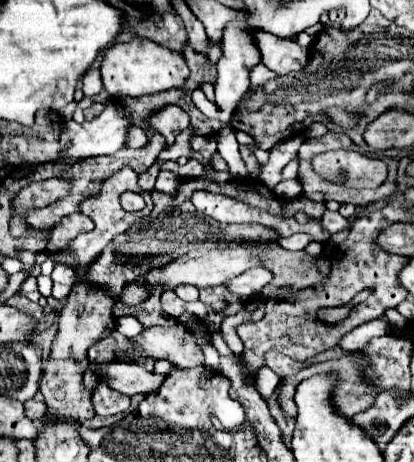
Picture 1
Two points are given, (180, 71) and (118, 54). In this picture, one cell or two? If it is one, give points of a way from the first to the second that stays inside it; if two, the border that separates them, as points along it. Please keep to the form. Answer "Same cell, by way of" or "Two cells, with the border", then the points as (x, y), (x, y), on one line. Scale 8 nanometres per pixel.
Same cell, by way of (179, 72), (172, 68), (142, 68)

